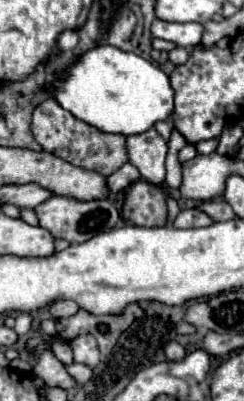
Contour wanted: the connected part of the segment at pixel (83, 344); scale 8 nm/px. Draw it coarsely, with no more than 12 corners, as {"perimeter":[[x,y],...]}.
{"perimeter":[[92,334],[76,336],[70,342],[74,362],[94,368],[100,350]]}

